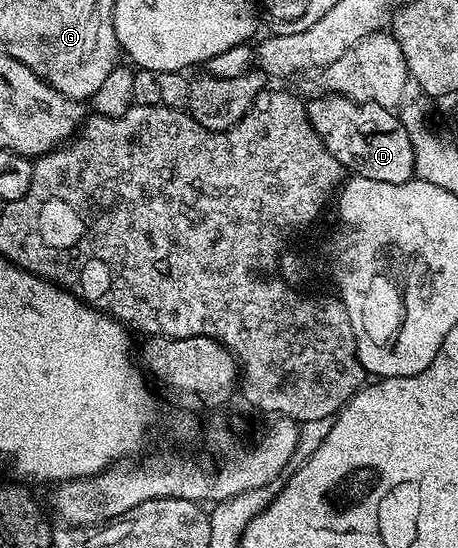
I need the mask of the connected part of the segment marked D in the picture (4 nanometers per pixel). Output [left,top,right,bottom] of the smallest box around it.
[307,95,416,183]

